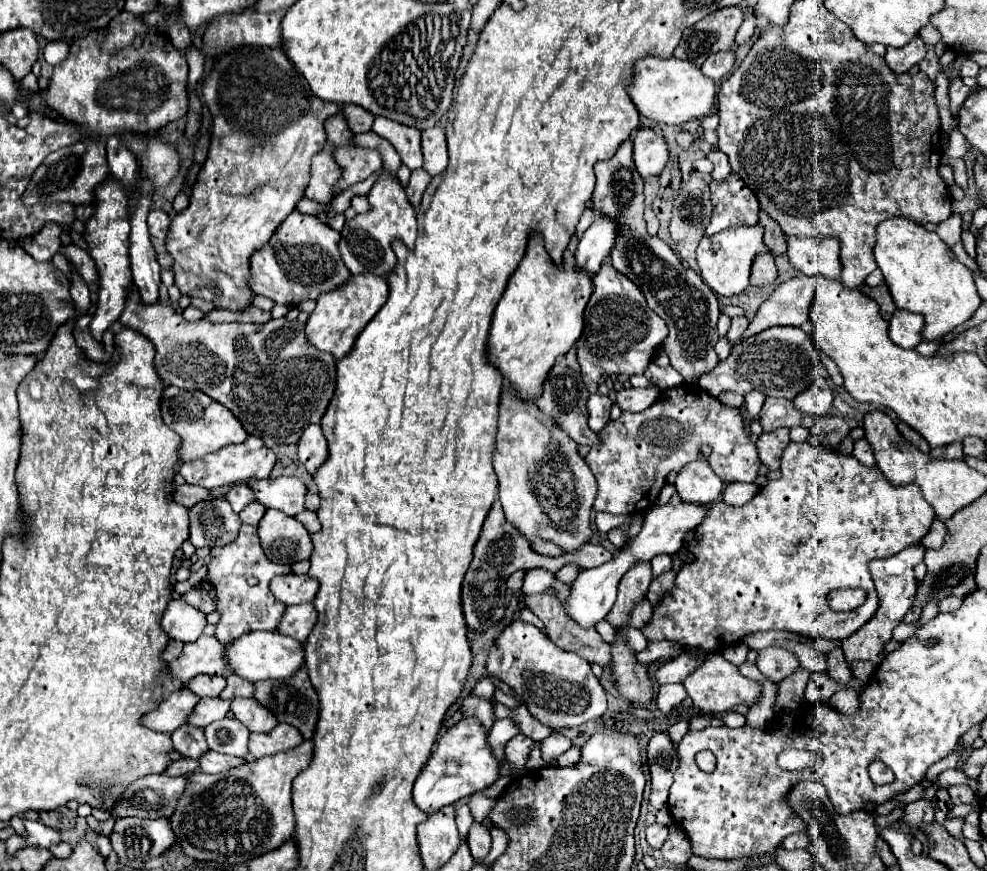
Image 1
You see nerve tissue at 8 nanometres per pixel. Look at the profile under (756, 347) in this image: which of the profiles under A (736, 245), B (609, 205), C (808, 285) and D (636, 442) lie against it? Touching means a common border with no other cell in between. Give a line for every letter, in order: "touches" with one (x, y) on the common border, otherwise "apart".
A: apart
B: touches (708, 372)
C: touches (771, 327)
D: touches (706, 390)

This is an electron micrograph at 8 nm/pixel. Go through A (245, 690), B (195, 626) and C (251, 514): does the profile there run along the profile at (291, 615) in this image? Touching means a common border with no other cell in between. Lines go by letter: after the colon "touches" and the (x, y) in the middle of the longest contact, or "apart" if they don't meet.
A: apart
B: apart
C: apart

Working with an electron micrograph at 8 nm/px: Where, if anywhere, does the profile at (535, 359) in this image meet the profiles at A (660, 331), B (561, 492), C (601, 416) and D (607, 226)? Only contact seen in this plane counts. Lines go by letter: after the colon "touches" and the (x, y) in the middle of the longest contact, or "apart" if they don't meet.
A: touches (584, 311)
B: touches (518, 396)
C: apart
D: touches (581, 271)

